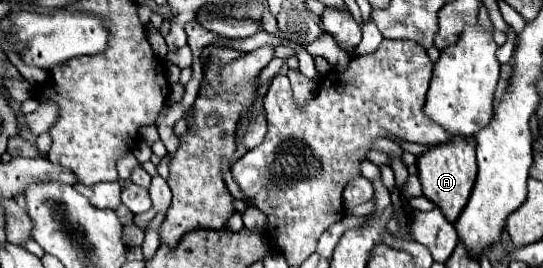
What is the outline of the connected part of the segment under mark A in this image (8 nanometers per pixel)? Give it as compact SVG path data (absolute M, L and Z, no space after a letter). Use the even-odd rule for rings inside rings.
M453 138L447 144L439 144L425 154L419 156L417 160L419 168L419 180L423 186L423 194L443 212L443 216L449 222L455 222L461 210L465 208L469 194L475 184L477 176L477 160L475 160L475 146L469 144L465 138Z

